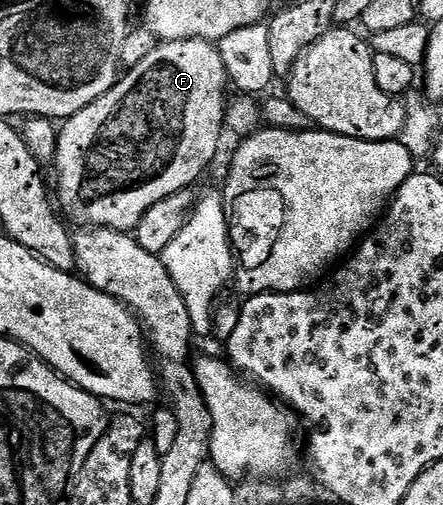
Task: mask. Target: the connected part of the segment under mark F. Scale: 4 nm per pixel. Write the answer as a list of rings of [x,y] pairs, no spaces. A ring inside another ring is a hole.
[[[169,40],[166,42],[156,43],[154,50],[152,50],[150,54],[146,55],[144,60],[142,60],[141,62],[137,62],[137,66],[126,69],[126,71],[124,71],[122,75],[120,75],[119,81],[115,83],[104,96],[102,96],[101,98],[97,98],[89,106],[85,106],[85,110],[81,110],[76,114],[76,116],[70,116],[68,120],[62,121],[61,127],[59,128],[57,154],[55,155],[55,159],[53,161],[55,172],[57,175],[59,175],[59,200],[57,196],[58,211],[62,213],[62,215],[66,217],[66,219],[70,221],[72,225],[74,225],[73,223],[79,224],[75,226],[86,226],[89,228],[111,228],[112,230],[114,230],[114,232],[130,233],[137,227],[137,225],[139,225],[139,223],[141,222],[141,218],[149,210],[149,206],[157,206],[157,202],[161,202],[161,198],[169,198],[169,194],[177,194],[178,192],[190,189],[192,187],[191,183],[193,183],[194,180],[197,179],[198,176],[201,175],[202,172],[205,171],[206,168],[214,162],[215,155],[217,155],[219,152],[219,139],[221,139],[222,136],[225,136],[225,99],[223,100],[223,87],[226,89],[228,87],[228,84],[229,81],[227,79],[227,71],[225,70],[225,62],[221,62],[221,54],[219,53],[219,49],[214,43],[212,43],[212,41]]]

